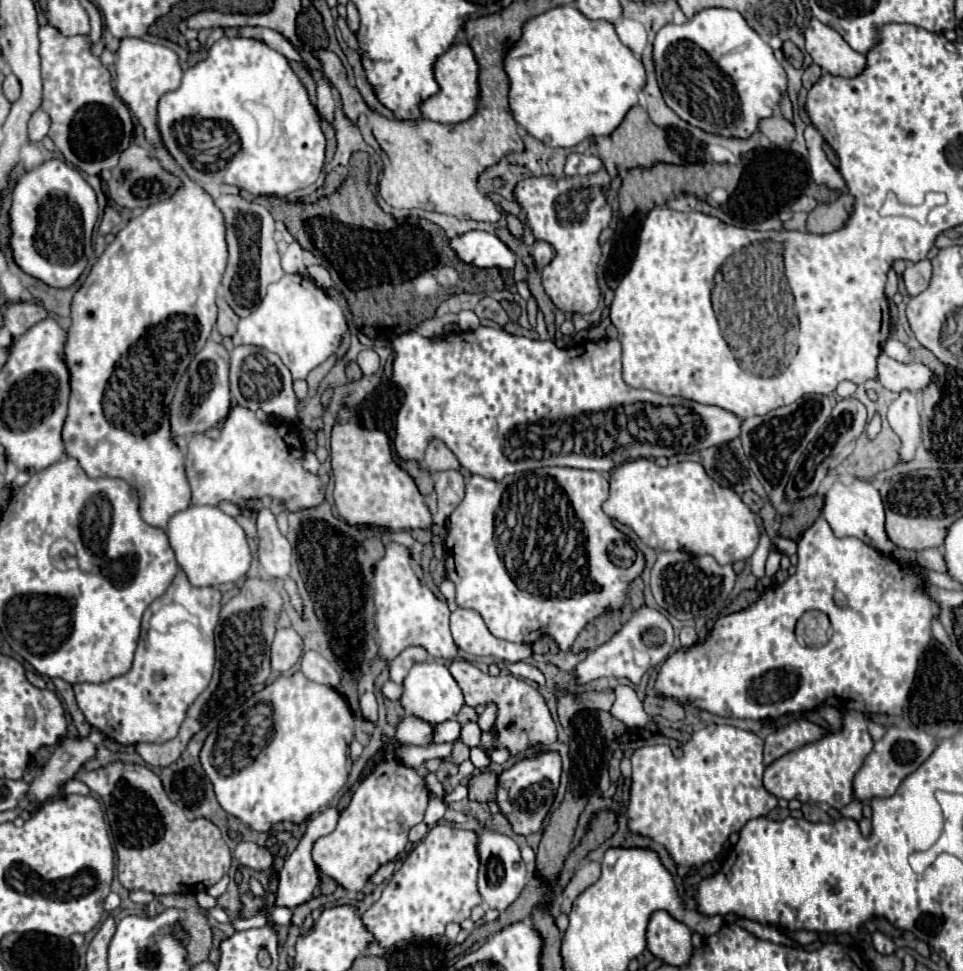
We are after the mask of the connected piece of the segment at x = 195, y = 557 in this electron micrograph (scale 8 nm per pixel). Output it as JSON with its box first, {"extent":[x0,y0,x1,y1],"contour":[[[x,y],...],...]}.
{"extent":[166,505,252,587],"contour":[[[190,505],[168,521],[166,533],[178,565],[196,587],[218,587],[222,583],[232,583],[242,579],[250,569],[252,553],[242,527],[218,507]]]}

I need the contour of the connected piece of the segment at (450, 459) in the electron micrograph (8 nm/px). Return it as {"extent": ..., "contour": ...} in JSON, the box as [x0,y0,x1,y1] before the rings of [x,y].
{"extent":[424,439,460,473],"contour":[[[430,439],[424,453],[424,465],[432,473],[442,471],[442,469],[460,469],[456,455],[440,439]]]}

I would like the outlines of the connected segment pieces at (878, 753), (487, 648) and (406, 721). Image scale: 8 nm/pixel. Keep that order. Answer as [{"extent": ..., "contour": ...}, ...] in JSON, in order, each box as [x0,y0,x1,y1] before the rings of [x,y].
[{"extent":[854,727,936,803],"contour":[[[890,727],[886,735],[874,743],[872,753],[864,759],[864,765],[854,777],[854,799],[866,803],[872,797],[892,797],[902,783],[906,775],[916,771],[928,755],[936,749],[936,737],[930,733],[918,731],[918,729],[902,729],[902,727]]]},{"extent":[450,609,532,661],"contour":[[[456,609],[450,615],[450,633],[458,649],[476,657],[496,657],[500,661],[522,661],[532,655],[530,645],[518,645],[494,637],[482,617],[470,609]]]},{"extent":[394,717,432,745],"contour":[[[404,717],[396,729],[394,739],[398,743],[412,743],[412,745],[430,745],[430,737],[432,737],[432,725],[416,719],[416,717]]]}]

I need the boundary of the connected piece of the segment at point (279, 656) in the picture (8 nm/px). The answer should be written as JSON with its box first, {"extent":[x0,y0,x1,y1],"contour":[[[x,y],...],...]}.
{"extent":[270,629,302,671],"contour":[[[278,629],[270,647],[270,661],[274,671],[290,671],[294,663],[298,663],[302,655],[302,637],[292,629]]]}

